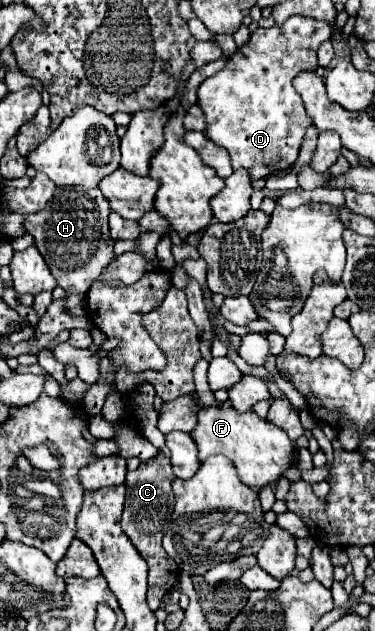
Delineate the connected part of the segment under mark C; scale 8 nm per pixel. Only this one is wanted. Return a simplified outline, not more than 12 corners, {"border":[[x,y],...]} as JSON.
{"border":[[164,453],[126,475],[122,529],[148,563],[158,611],[178,579],[162,549],[174,509]]}

